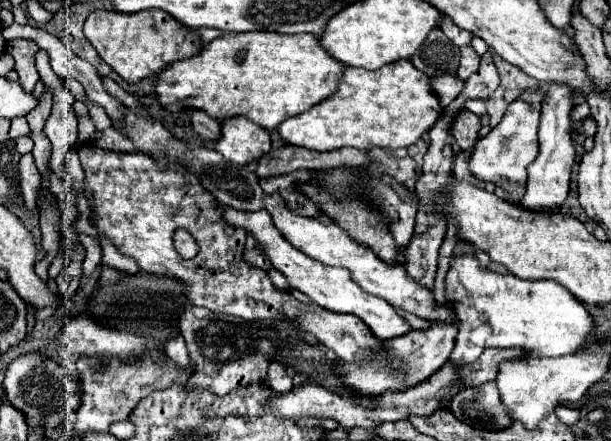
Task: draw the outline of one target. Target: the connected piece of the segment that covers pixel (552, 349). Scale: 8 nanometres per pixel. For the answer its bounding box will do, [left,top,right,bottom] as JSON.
[446,254,594,368]

